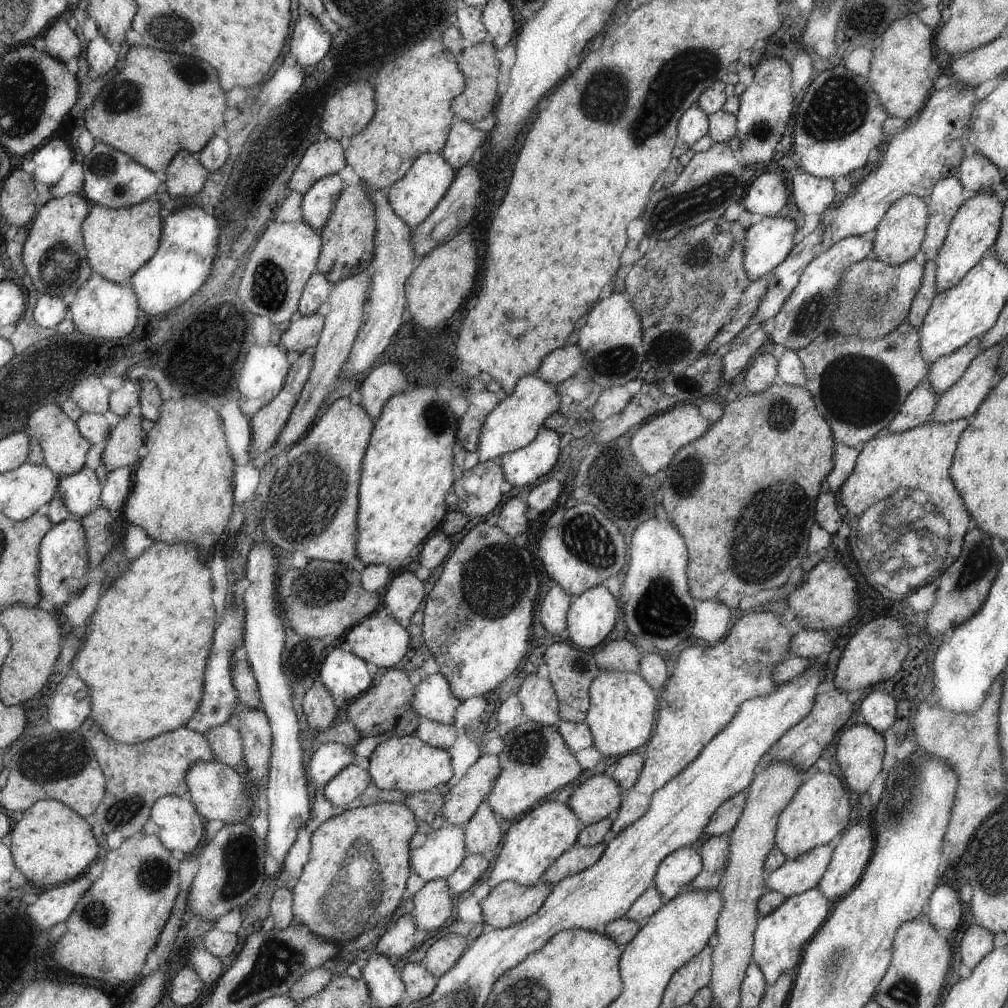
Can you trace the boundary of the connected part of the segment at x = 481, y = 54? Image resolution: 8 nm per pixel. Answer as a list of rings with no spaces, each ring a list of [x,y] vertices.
[[[490,41],[478,43],[471,48],[464,49],[458,57],[460,68],[466,76],[466,88],[462,95],[458,96],[452,109],[455,116],[464,120],[476,122],[486,118],[490,114],[490,110],[496,104],[498,98],[498,68],[500,68],[500,60],[496,58],[494,45]]]

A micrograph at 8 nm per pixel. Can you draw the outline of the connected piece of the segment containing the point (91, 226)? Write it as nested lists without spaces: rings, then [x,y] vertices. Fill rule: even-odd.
[[[143,200],[123,209],[109,209],[104,205],[91,205],[90,214],[83,222],[83,239],[87,247],[87,259],[94,273],[108,280],[127,284],[139,268],[154,258],[161,242],[160,204],[156,200]]]

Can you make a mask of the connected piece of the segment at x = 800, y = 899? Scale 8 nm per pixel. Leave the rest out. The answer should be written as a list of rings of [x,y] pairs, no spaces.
[[[818,888],[792,895],[785,903],[771,912],[768,916],[760,917],[758,928],[755,931],[754,962],[760,967],[765,981],[772,986],[780,975],[792,974],[792,970],[799,966],[802,950],[814,934],[826,922],[830,914],[830,902]]]

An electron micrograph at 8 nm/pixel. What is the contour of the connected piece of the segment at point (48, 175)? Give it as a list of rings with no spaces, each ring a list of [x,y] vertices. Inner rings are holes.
[[[62,138],[49,140],[43,147],[38,147],[31,156],[34,178],[44,189],[53,187],[67,168],[74,162],[73,150]]]

